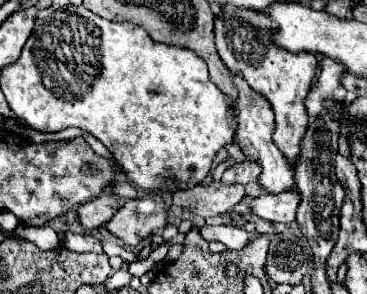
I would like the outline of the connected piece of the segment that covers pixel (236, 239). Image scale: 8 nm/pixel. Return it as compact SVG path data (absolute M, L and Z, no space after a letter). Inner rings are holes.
M217 225L217 227L201 227L201 237L205 241L219 241L225 243L229 249L241 249L249 245L249 235L243 229L237 227L227 227L227 225Z

